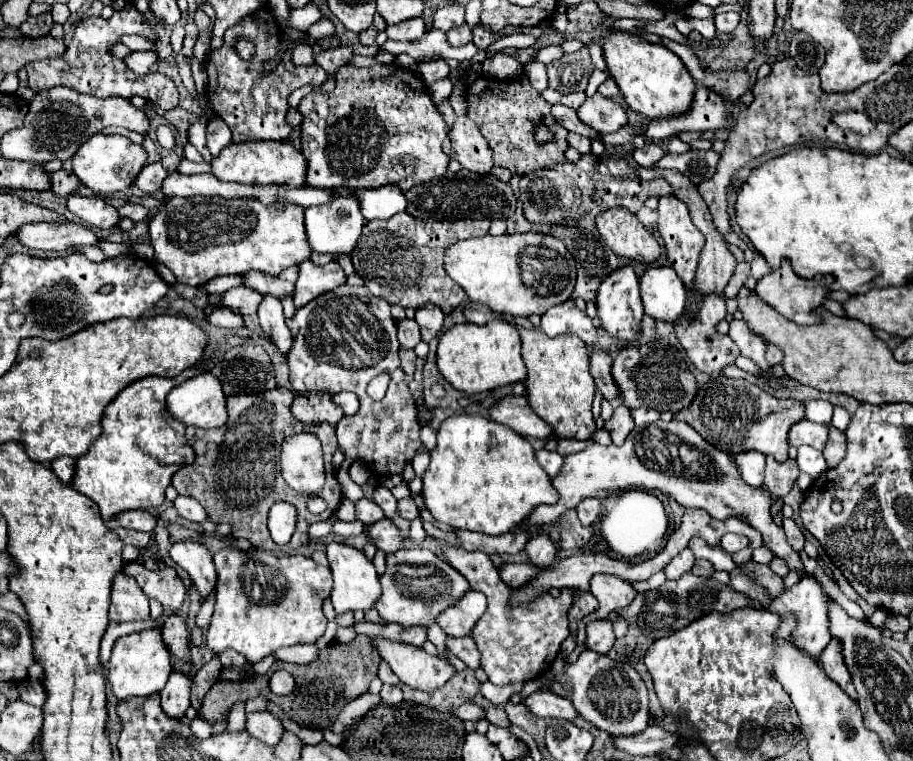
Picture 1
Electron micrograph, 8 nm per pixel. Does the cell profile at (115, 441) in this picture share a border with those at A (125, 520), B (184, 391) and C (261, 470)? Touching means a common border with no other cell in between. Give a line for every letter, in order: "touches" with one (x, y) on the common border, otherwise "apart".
A: touches (131, 510)
B: touches (176, 387)
C: touches (193, 451)

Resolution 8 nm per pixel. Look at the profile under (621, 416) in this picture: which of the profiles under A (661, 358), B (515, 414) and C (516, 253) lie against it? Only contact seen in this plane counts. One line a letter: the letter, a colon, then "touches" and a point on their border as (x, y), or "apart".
A: touches (625, 405)
B: apart
C: apart

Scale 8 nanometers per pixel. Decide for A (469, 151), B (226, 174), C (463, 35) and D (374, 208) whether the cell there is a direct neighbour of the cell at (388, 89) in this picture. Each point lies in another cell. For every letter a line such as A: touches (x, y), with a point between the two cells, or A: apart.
A: touches (442, 145)
B: touches (306, 166)
C: apart
D: touches (381, 186)

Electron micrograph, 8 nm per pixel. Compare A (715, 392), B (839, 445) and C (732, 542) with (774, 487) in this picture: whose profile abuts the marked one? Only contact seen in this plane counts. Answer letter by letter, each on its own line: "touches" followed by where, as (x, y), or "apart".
A: touches (775, 459)
B: apart
C: apart

